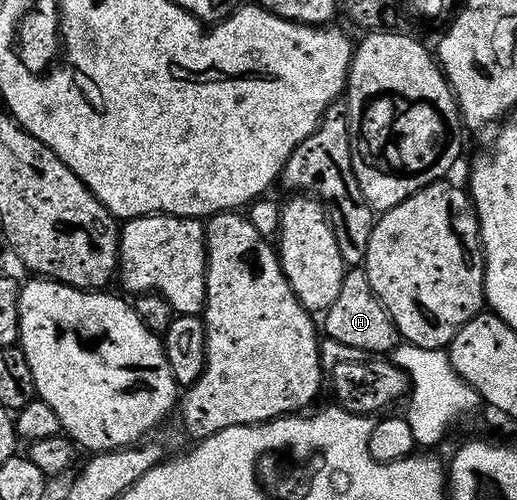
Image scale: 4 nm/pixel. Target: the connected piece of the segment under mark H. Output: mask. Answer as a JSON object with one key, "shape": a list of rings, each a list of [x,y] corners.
{"shape":[[[352,266],[345,271],[342,286],[338,289],[338,298],[334,298],[334,302],[330,302],[330,306],[324,309],[322,319],[325,337],[369,354],[391,354],[402,340],[400,331],[394,326],[387,310],[380,305],[380,299],[373,294],[370,282],[360,266]]]}

